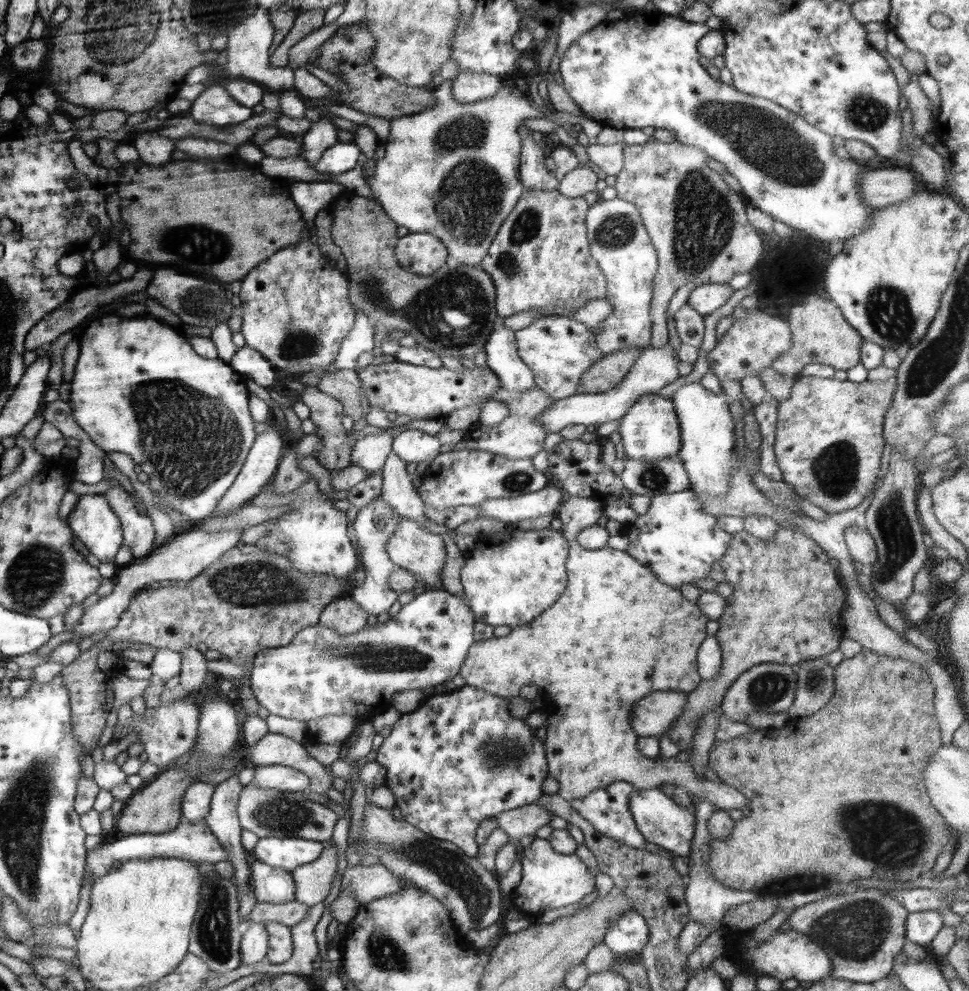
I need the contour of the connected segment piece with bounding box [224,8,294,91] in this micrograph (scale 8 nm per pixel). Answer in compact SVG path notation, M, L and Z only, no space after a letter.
M256 9L254 14L243 20L238 26L229 29L227 33L228 48L226 56L228 62L225 63L224 76L228 78L244 79L259 83L267 90L292 90L294 88L294 75L291 68L280 69L269 62L269 48L272 44L275 28L270 21L269 14Z

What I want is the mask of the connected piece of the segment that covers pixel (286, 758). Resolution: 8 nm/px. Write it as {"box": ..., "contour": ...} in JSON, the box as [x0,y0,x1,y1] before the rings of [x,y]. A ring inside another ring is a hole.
{"box":[245,733,332,794],"contour":[[[268,733],[254,747],[248,747],[245,763],[257,766],[290,766],[310,778],[307,792],[326,794],[332,786],[332,776],[324,765],[310,757],[305,744],[282,734]]]}

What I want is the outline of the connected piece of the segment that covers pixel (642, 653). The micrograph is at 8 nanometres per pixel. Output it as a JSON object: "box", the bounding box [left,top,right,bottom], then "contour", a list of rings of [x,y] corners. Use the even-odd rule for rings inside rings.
{"box":[460,493,748,812],"contour":[[[565,493],[564,500],[556,512],[556,516],[562,520],[560,533],[566,537],[566,541],[568,541],[569,544],[569,555],[565,562],[567,570],[567,585],[565,591],[562,593],[562,596],[560,596],[554,604],[551,604],[550,608],[542,612],[540,616],[532,619],[529,623],[512,627],[508,635],[491,637],[485,641],[475,641],[470,647],[466,660],[463,662],[460,676],[466,680],[466,685],[482,689],[484,692],[502,698],[518,696],[522,688],[529,684],[537,686],[542,693],[553,696],[550,701],[550,706],[547,708],[545,725],[548,732],[546,732],[544,748],[546,748],[548,773],[550,777],[554,778],[554,780],[559,783],[559,792],[557,794],[565,800],[572,801],[573,799],[587,796],[590,792],[598,790],[598,788],[604,788],[618,781],[625,781],[626,783],[634,784],[634,787],[638,790],[656,789],[665,784],[684,787],[686,794],[692,796],[692,802],[694,804],[700,802],[700,800],[706,800],[706,802],[718,806],[719,810],[722,809],[727,812],[731,809],[746,808],[746,806],[748,807],[748,800],[746,800],[746,796],[742,795],[742,792],[736,791],[735,788],[726,785],[724,782],[717,784],[707,779],[698,779],[698,775],[694,773],[690,761],[681,762],[677,761],[676,758],[647,758],[643,756],[642,752],[637,748],[637,740],[639,737],[636,736],[636,733],[634,733],[634,730],[631,728],[631,708],[636,702],[654,691],[680,691],[688,694],[694,691],[695,688],[698,688],[698,685],[703,682],[697,669],[697,654],[699,646],[705,641],[708,635],[706,633],[706,623],[709,621],[709,618],[700,610],[700,607],[696,603],[684,597],[679,589],[664,584],[646,565],[636,560],[633,556],[630,556],[628,552],[621,550],[615,550],[613,552],[608,550],[588,550],[578,543],[576,540],[578,534],[584,531],[585,528],[593,524],[598,524],[598,520],[600,520],[602,515],[603,503],[600,501],[594,500],[593,498],[572,496]]]}

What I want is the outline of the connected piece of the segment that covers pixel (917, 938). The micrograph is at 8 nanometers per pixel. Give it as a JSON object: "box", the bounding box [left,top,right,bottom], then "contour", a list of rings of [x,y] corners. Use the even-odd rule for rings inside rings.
{"box":[905,911,943,948],"contour":[[[938,911],[909,912],[905,935],[908,941],[928,948],[943,925],[943,916]]]}

